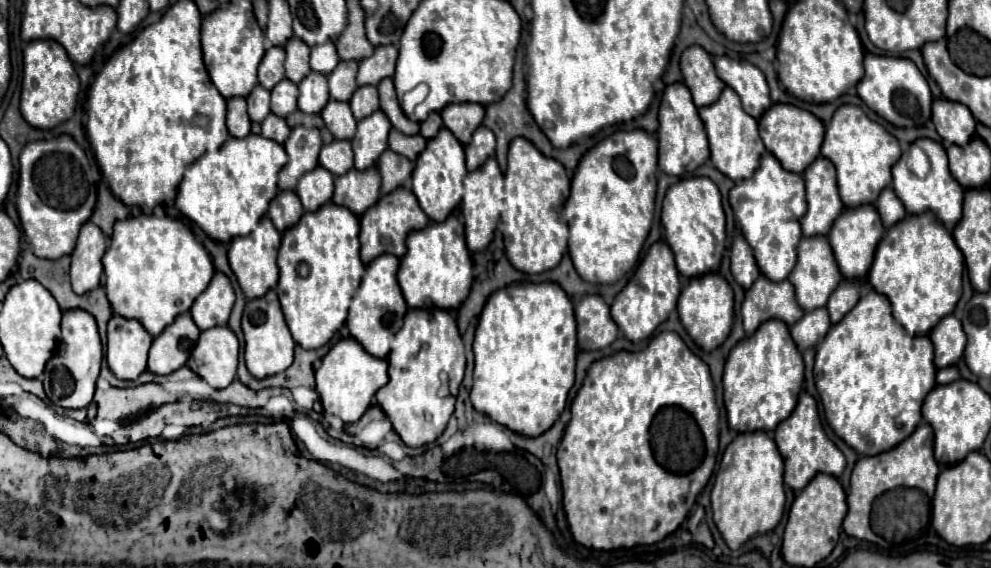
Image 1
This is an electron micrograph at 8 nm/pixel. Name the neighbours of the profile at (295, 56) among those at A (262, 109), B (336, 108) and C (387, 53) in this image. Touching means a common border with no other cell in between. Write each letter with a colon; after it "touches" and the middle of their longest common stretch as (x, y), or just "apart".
A: apart
B: apart
C: apart

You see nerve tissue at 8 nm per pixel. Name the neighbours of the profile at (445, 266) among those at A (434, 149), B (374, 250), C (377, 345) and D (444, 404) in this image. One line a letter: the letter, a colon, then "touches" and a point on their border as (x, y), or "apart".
A: touches (443, 219)
B: touches (409, 233)
C: touches (400, 286)
D: touches (431, 307)

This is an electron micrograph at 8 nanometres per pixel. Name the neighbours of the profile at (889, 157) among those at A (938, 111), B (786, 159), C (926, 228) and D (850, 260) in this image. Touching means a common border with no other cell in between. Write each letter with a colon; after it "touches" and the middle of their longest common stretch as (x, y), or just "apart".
A: apart
B: touches (822, 140)
C: apart
D: touches (858, 205)

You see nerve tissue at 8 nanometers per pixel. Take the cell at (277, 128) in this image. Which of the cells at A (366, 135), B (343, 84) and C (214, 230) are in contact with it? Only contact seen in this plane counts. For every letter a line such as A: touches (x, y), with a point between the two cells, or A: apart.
A: apart
B: apart
C: touches (271, 139)

